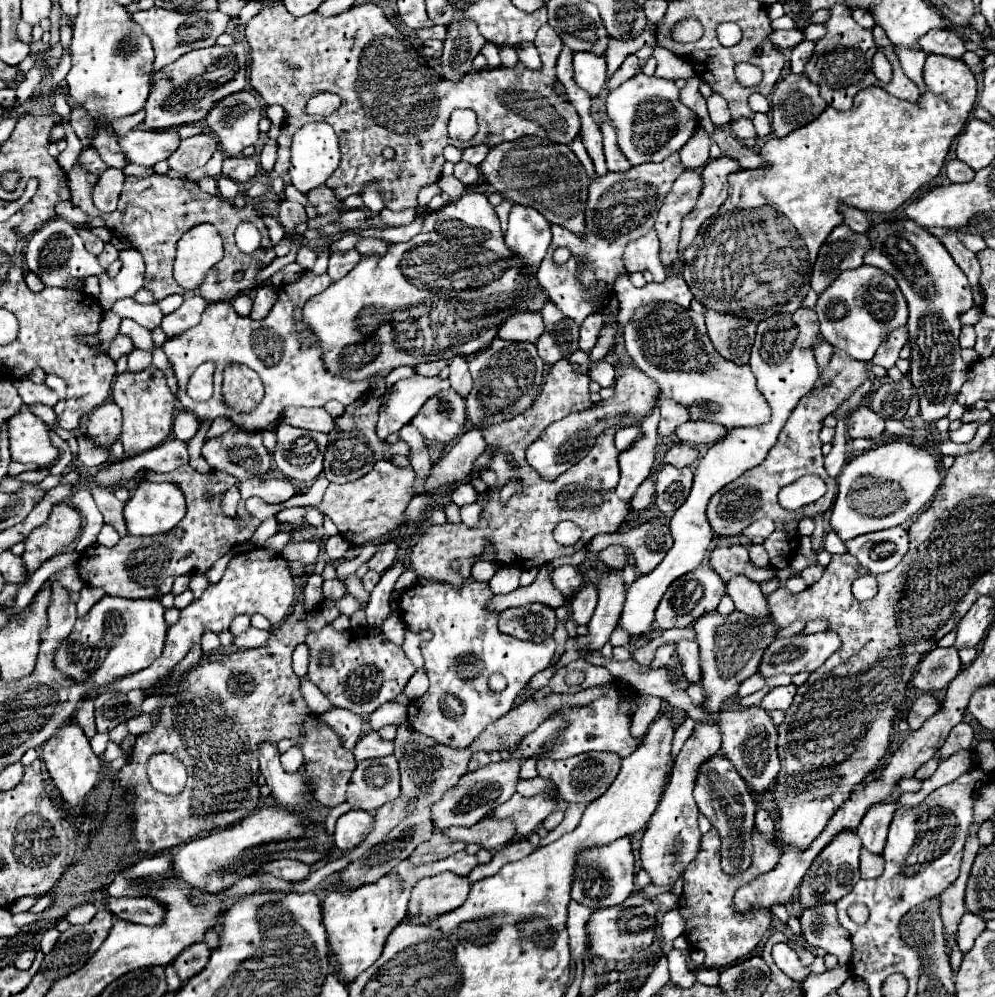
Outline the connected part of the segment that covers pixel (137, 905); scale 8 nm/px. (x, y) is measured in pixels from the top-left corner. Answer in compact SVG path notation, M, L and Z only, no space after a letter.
M109 897L105 909L123 921L139 925L159 925L165 917L165 907L149 897Z

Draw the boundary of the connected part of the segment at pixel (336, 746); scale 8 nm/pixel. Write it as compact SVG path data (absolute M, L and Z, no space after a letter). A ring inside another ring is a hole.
M299 595L291 615L277 625L277 629L271 629L271 635L263 647L255 649L239 649L231 655L225 655L219 661L209 661L203 665L197 665L191 669L183 679L181 687L185 691L175 689L171 691L159 709L157 723L153 725L153 731L141 733L137 737L137 743L131 753L131 763L119 771L121 785L129 791L129 795L135 795L135 847L147 855L161 855L171 851L171 847L177 847L181 843L187 843L189 839L199 837L203 831L213 831L221 827L235 825L237 821L245 819L257 809L259 801L259 765L257 765L257 747L263 741L279 743L281 739L297 739L305 721L305 743L299 743L305 755L305 769L309 771L309 783L313 797L325 805L325 807L337 807L345 801L345 791L349 777L353 769L357 767L355 757L351 751L341 747L339 737L329 729L329 725L319 723L319 717L307 707L303 695L301 695L301 681L291 669L291 655L299 643L305 641L309 629L305 623L307 607L305 597ZM153 753L173 753L187 769L187 785L179 795L165 795L151 787L147 779L147 762Z

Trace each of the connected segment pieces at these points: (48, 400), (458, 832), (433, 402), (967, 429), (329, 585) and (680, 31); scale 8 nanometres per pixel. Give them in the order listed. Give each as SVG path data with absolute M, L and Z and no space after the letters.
M17 379L13 381L13 385L17 387L21 399L27 403L27 405L33 405L33 403L45 403L45 405L55 405L59 399L55 399L55 393L47 387L47 385L35 385L31 379Z
M483 819L481 823L473 825L471 829L451 827L443 831L453 841L467 841L467 843L479 843L481 847L493 851L505 847L513 837L513 821L497 821L497 819Z
M453 389L431 397L411 421L427 441L451 443L465 427L465 399Z
M965 423L965 425L961 425L957 431L951 431L951 433L949 433L949 439L951 439L953 443L969 443L969 441L975 437L977 427L979 427L979 423Z
M338 579L325 580L322 585L322 591L326 599L334 601L347 595L344 583Z
M683 19L679 21L675 27L673 27L673 33L671 37L679 43L691 43L691 41L697 41L701 37L703 29L701 29L701 23L695 21L695 19Z

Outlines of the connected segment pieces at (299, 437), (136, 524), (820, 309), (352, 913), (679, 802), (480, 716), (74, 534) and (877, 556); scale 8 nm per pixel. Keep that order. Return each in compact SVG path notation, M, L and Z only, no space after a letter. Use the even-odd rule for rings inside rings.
M287 423L277 427L275 463L285 477L299 483L309 483L323 471L323 457L329 437L319 431L297 429Z
M141 483L125 505L125 521L129 535L157 535L171 531L187 513L181 487L175 483Z
M861 265L857 269L841 273L817 299L815 305L817 317L819 317L819 333L821 337L831 343L833 347L839 347L847 351L857 361L869 361L881 341L897 327L907 323L907 301L903 299L903 293L895 279L869 265Z
M464 850L447 859L425 863L425 865L413 865L405 859L391 873L383 875L377 883L363 885L361 889L351 889L351 891L327 893L323 901L323 925L327 929L329 947L341 969L337 977L345 981L353 981L359 973L369 969L369 965L373 965L377 957L381 957L389 933L397 927L397 923L401 923L407 917L407 903L411 897L411 887L417 885L417 881L445 871L467 875L477 865L479 861L476 855L469 855Z
M697 723L697 729L693 731L693 735L687 739L681 753L677 755L669 787L665 789L657 811L647 823L645 835L641 839L641 863L643 863L643 869L651 875L653 885L673 885L683 875L683 871L695 859L699 851L701 831L697 825L699 809L697 809L697 803L693 801L693 785L697 779L697 769L701 767L701 761L707 761L709 757L719 753L721 733L717 731L719 729L715 723L711 725Z
M417 579L413 587L403 591L399 611L409 631L431 631L433 637L421 643L425 669L429 675L429 691L407 705L409 723L419 733L433 737L437 743L465 749L479 737L479 733L503 717L513 699L527 685L529 677L543 671L555 651L555 639L547 637L543 643L513 639L497 631L497 613L485 611L485 603L493 597L487 583L467 581L461 589L447 583ZM491 673L501 673L507 679L507 689L495 693L487 681Z
M57 503L51 509L49 519L33 529L25 539L23 561L27 565L27 573L35 573L45 561L63 551L69 543L73 543L81 535L81 515L67 503Z
M903 527L883 529L847 541L847 549L859 559L863 567L879 575L895 569L897 563L903 559L909 549L909 535Z

